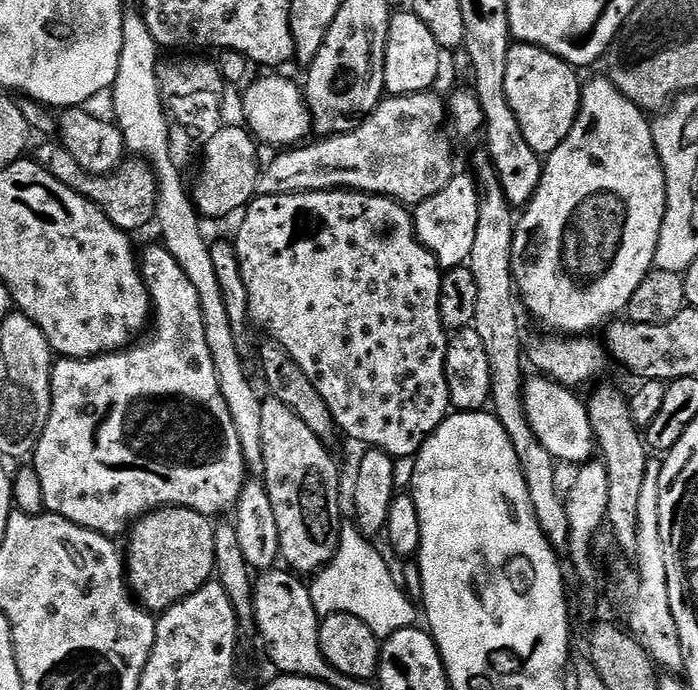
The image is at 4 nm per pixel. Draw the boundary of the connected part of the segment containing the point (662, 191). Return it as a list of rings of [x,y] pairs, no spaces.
[[[601,78],[592,80],[583,85],[580,94],[580,109],[576,115],[574,126],[570,134],[560,143],[554,151],[547,153],[544,164],[544,173],[540,176],[540,185],[535,185],[531,193],[531,200],[523,209],[524,217],[518,220],[513,234],[512,248],[512,278],[515,281],[515,291],[519,299],[524,299],[528,312],[540,324],[545,324],[556,334],[588,334],[591,328],[596,328],[600,323],[611,321],[625,311],[630,302],[631,295],[638,290],[638,286],[647,278],[656,263],[656,247],[662,230],[662,218],[666,210],[666,182],[664,170],[660,167],[660,156],[656,153],[654,138],[652,137],[652,124],[649,117],[631,104],[619,90],[612,85],[611,80]]]

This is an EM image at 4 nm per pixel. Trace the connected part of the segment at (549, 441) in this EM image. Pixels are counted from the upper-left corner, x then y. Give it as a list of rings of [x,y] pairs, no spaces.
[[[545,375],[533,376],[532,381],[529,379],[523,385],[523,402],[529,426],[532,427],[536,440],[549,451],[556,462],[565,460],[568,464],[576,464],[575,466],[587,464],[593,459],[598,447],[585,401],[580,401],[575,391],[557,384]]]

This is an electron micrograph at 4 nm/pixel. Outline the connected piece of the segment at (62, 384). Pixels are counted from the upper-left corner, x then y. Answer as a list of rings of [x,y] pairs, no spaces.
[[[163,246],[148,248],[138,256],[139,270],[148,288],[150,312],[154,317],[152,337],[145,344],[133,343],[131,346],[102,356],[91,356],[85,360],[69,360],[60,358],[52,365],[52,405],[50,418],[44,427],[42,438],[34,453],[34,467],[38,474],[38,482],[42,482],[42,498],[44,507],[53,516],[61,516],[74,522],[77,528],[94,530],[109,538],[119,537],[119,532],[127,533],[130,522],[135,522],[142,516],[161,506],[177,508],[193,508],[203,516],[216,518],[219,512],[235,509],[239,496],[243,492],[246,475],[244,475],[244,444],[242,435],[238,432],[231,418],[226,398],[220,389],[219,375],[215,370],[214,358],[206,342],[206,331],[203,325],[202,306],[199,304],[198,291],[194,283],[186,276],[182,266],[171,256]]]

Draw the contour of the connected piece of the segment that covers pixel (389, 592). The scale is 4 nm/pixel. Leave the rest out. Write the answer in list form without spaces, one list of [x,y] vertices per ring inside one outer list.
[[[355,523],[339,529],[340,542],[336,546],[336,557],[325,564],[310,580],[312,601],[321,617],[334,614],[350,614],[354,618],[362,618],[370,630],[381,638],[394,635],[398,630],[413,627],[417,623],[418,608],[400,589],[394,573],[388,569],[386,561],[380,557],[373,541],[365,536]]]

